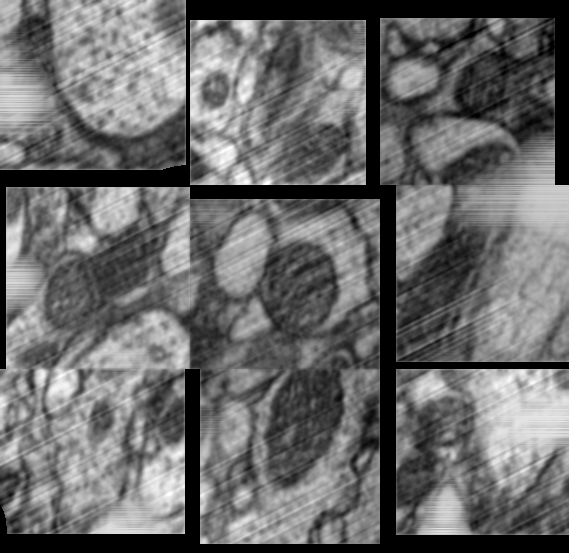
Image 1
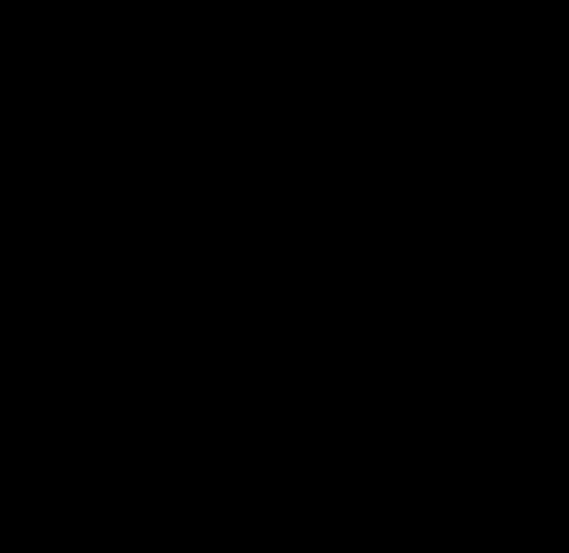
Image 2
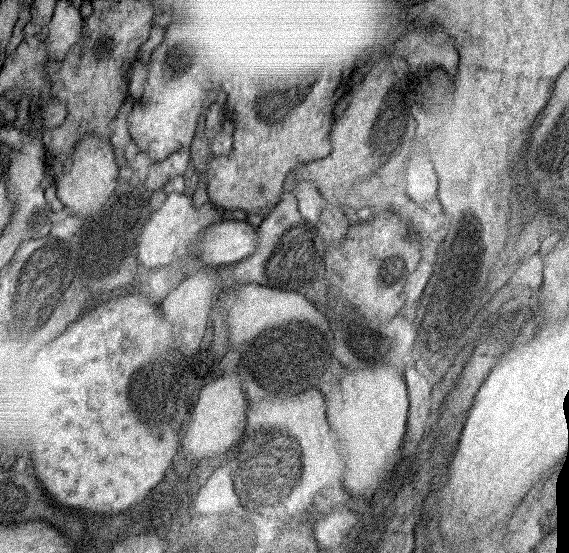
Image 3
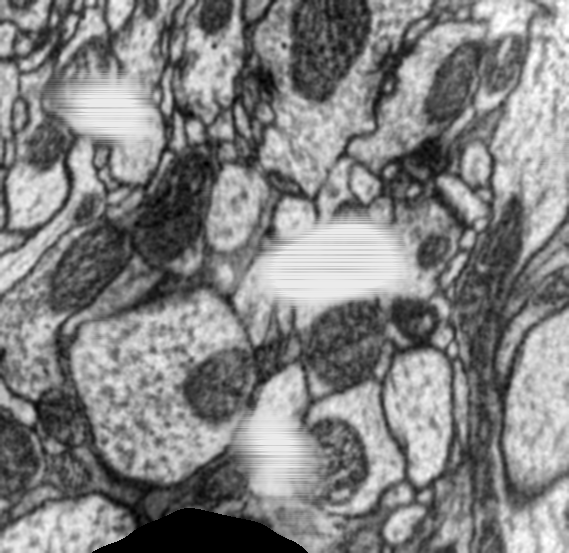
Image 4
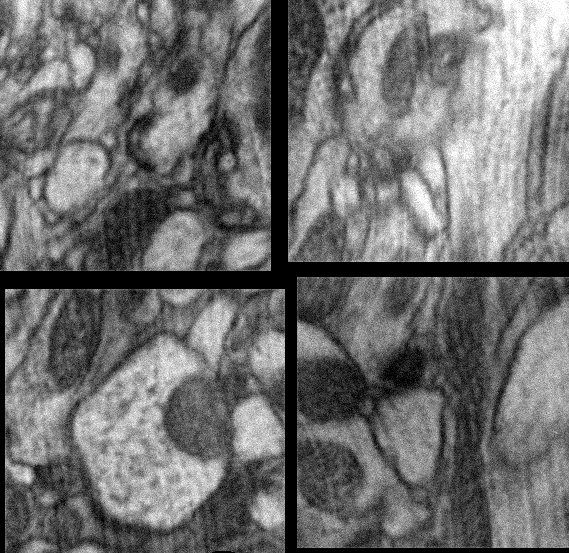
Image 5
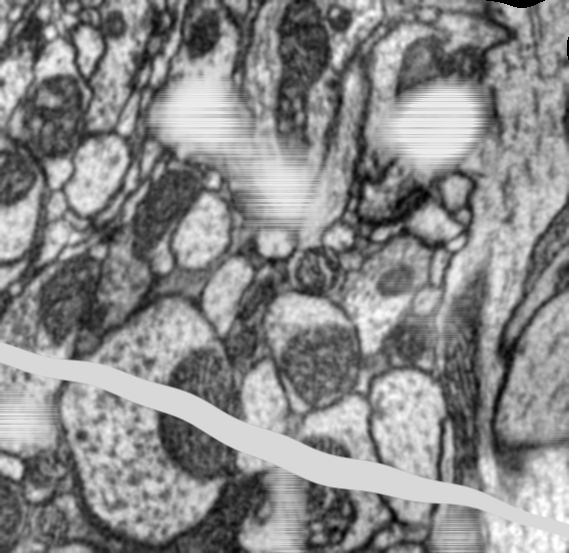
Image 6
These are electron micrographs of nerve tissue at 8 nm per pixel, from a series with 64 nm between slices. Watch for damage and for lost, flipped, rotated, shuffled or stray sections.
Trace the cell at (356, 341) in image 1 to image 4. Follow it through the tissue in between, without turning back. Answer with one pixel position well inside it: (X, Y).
(400, 528)

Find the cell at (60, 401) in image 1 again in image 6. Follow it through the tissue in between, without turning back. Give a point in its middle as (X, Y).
(88, 41)

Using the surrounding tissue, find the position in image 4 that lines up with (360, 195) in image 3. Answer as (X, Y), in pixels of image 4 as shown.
(409, 173)

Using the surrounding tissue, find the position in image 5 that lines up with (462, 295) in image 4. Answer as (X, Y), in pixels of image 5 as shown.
(444, 323)

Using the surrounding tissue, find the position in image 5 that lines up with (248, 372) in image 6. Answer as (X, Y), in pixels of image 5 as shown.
(242, 396)

